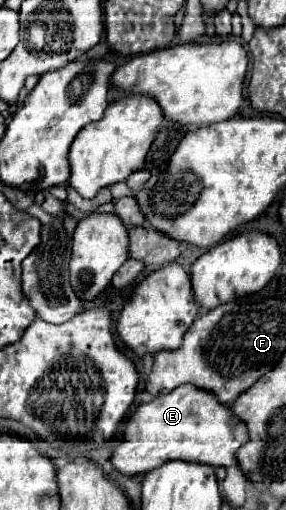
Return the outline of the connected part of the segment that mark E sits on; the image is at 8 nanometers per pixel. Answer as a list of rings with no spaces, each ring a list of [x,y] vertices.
[[[183,384],[169,394],[141,404],[125,426],[123,442],[113,450],[111,462],[125,476],[147,474],[169,460],[185,460],[209,466],[237,466],[235,452],[247,442],[247,428],[227,406],[217,402],[209,392]]]

